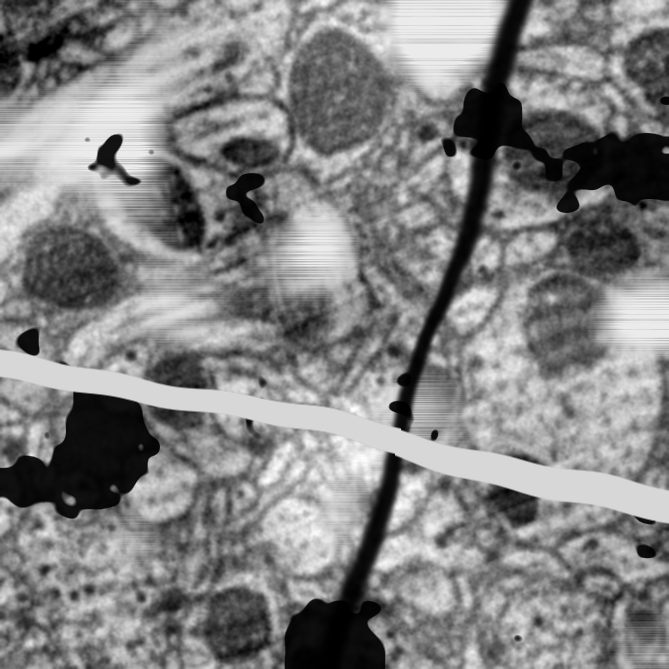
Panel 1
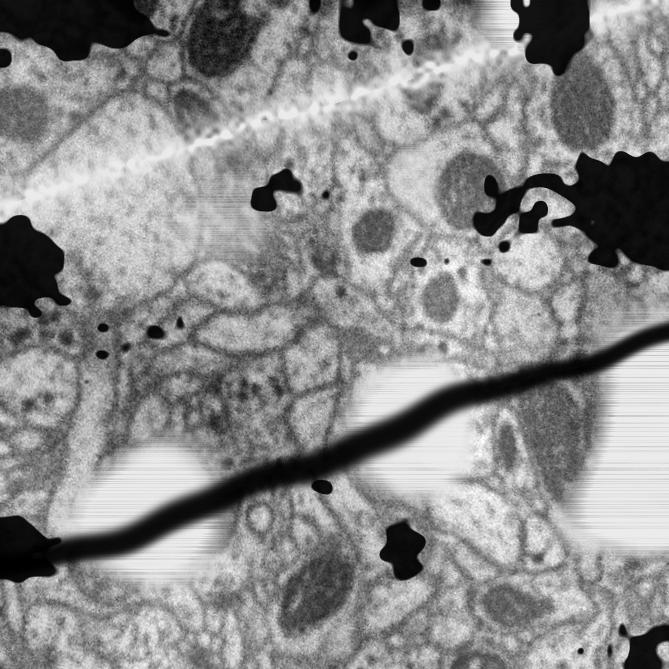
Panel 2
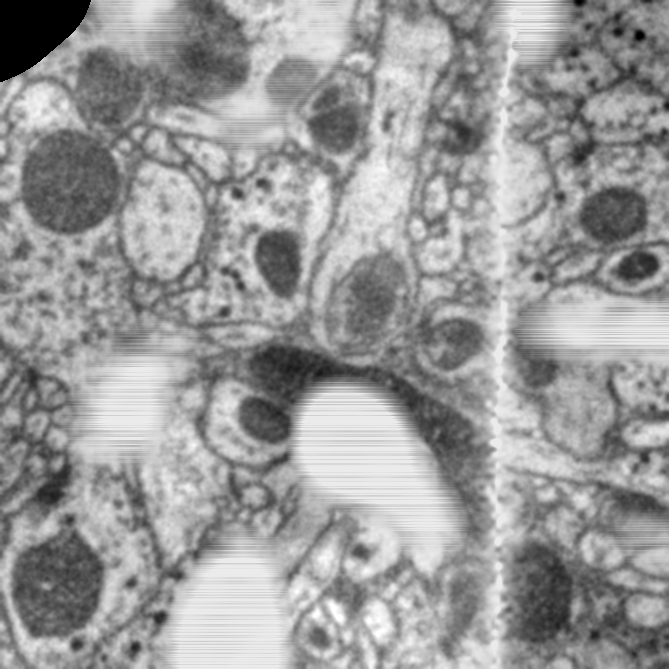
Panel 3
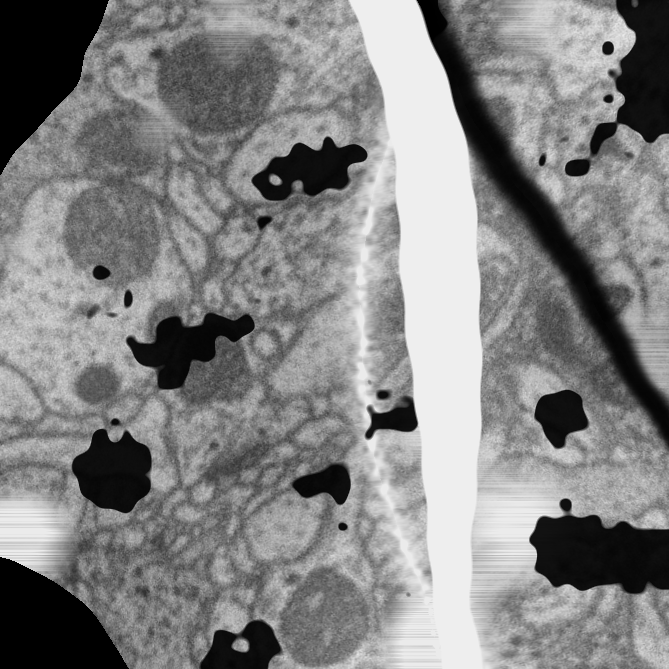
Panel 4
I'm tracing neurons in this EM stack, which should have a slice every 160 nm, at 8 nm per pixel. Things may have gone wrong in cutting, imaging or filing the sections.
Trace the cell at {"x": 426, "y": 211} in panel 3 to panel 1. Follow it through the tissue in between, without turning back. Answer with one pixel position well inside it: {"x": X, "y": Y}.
{"x": 267, "y": 373}

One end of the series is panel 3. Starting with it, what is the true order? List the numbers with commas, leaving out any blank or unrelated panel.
3, 4, 1, 2

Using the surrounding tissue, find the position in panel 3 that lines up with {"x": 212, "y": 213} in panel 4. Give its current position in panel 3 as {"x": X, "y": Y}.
{"x": 201, "y": 165}

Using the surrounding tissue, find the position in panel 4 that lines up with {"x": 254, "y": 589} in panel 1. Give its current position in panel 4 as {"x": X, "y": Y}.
{"x": 327, "y": 593}

